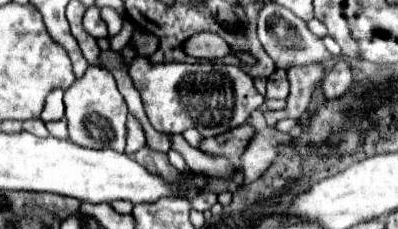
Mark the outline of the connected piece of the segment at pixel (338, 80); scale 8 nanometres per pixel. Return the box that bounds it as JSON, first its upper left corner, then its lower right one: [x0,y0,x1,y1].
[322,63,352,99]

